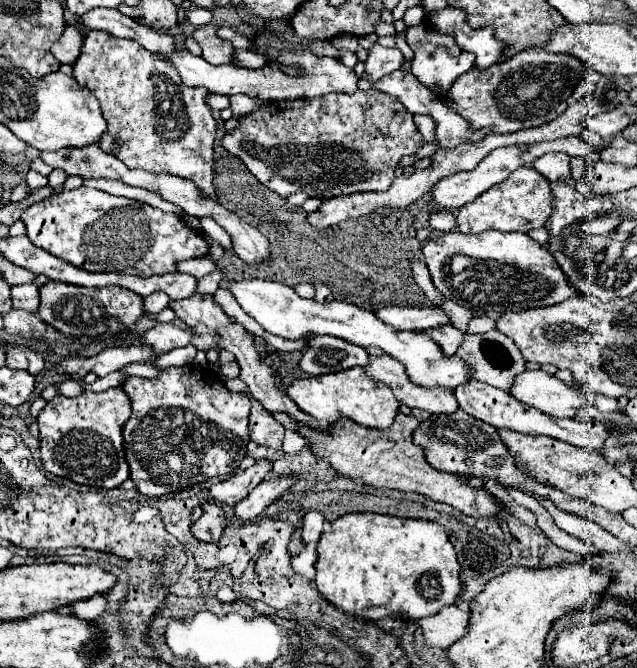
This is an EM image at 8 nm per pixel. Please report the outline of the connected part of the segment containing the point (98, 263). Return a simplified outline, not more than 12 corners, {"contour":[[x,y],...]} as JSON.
{"contour":[[94,188],[20,216],[88,272],[154,276],[208,254],[178,214]]}

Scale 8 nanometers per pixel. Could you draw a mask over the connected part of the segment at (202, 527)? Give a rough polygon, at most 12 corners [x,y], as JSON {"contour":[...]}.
{"contour":[[216,502],[202,504],[192,524],[200,542],[218,542],[224,532],[224,510]]}

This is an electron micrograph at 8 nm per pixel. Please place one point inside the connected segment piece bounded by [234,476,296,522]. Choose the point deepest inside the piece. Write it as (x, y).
(249, 509)

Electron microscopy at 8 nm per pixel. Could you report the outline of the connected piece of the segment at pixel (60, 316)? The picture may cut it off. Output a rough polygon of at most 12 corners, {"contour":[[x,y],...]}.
{"contour":[[120,286],[40,288],[38,316],[70,338],[132,328],[144,298]]}

